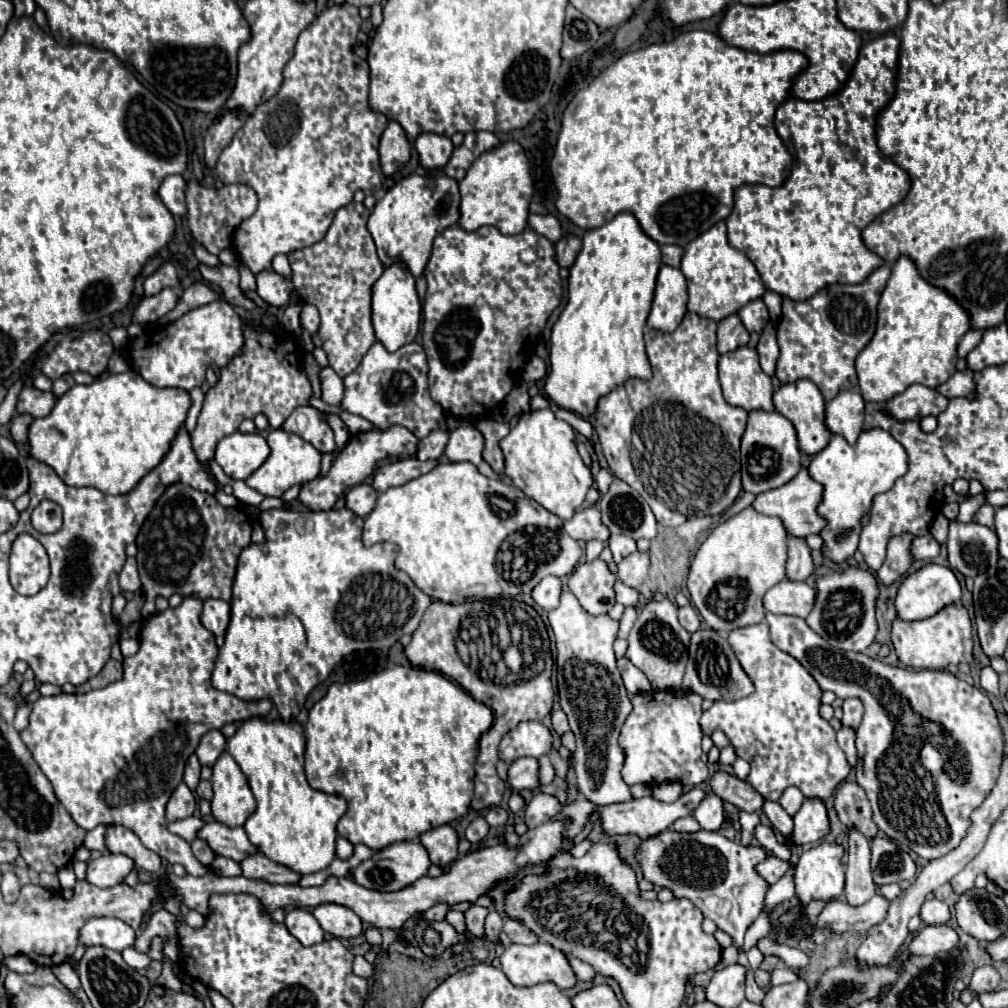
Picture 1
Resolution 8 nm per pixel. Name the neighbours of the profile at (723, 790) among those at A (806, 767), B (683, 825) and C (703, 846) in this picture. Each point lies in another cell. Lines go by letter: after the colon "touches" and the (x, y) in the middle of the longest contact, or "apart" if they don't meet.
A: touches (756, 789)
B: apart
C: apart

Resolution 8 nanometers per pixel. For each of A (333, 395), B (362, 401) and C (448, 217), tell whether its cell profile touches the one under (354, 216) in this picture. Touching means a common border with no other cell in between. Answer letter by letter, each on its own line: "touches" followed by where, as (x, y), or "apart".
A: touches (335, 372)
B: touches (361, 360)
C: touches (374, 241)

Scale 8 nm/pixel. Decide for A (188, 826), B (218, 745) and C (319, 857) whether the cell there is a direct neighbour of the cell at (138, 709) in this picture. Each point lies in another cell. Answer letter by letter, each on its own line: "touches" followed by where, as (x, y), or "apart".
A: touches (177, 834)
B: touches (205, 734)
C: touches (248, 718)

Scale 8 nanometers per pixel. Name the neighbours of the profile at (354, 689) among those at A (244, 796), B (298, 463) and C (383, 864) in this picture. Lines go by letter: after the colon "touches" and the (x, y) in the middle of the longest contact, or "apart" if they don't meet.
A: apart
B: apart
C: touches (396, 842)

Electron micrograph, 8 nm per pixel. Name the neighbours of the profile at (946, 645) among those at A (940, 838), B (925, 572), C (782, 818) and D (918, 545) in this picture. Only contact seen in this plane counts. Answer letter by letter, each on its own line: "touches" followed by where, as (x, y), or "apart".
A: touches (921, 668)
B: touches (929, 616)
C: apart
D: apart

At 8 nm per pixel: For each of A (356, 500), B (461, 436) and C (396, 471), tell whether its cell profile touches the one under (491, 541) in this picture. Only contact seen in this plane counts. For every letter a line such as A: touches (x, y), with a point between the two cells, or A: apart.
A: touches (373, 508)
B: touches (474, 466)
C: touches (410, 479)

